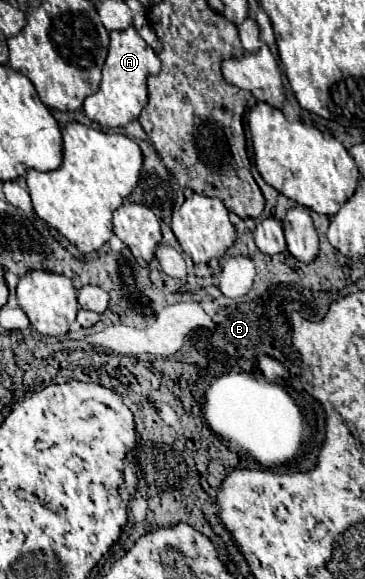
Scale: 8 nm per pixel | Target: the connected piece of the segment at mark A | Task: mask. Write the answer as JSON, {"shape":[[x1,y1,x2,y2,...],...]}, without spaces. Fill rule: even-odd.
{"shape":[[128,27,124,31,112,31,110,33,110,51,106,57,106,63,102,67,102,83,100,89,86,97,84,101,84,113,90,121,98,123,100,127,116,129,124,127,128,121,138,119,140,111,148,103,148,89,146,79,150,75,156,75,160,71,160,59,152,51,152,47,138,35,134,27]]}

